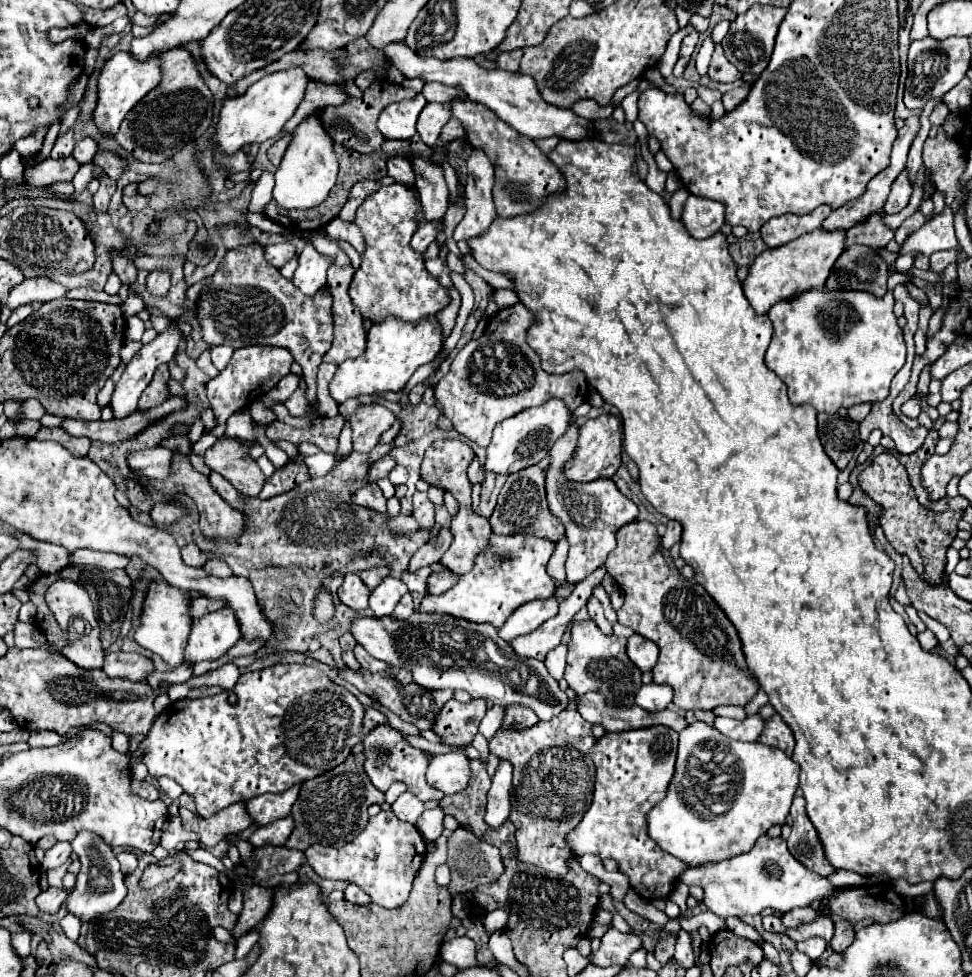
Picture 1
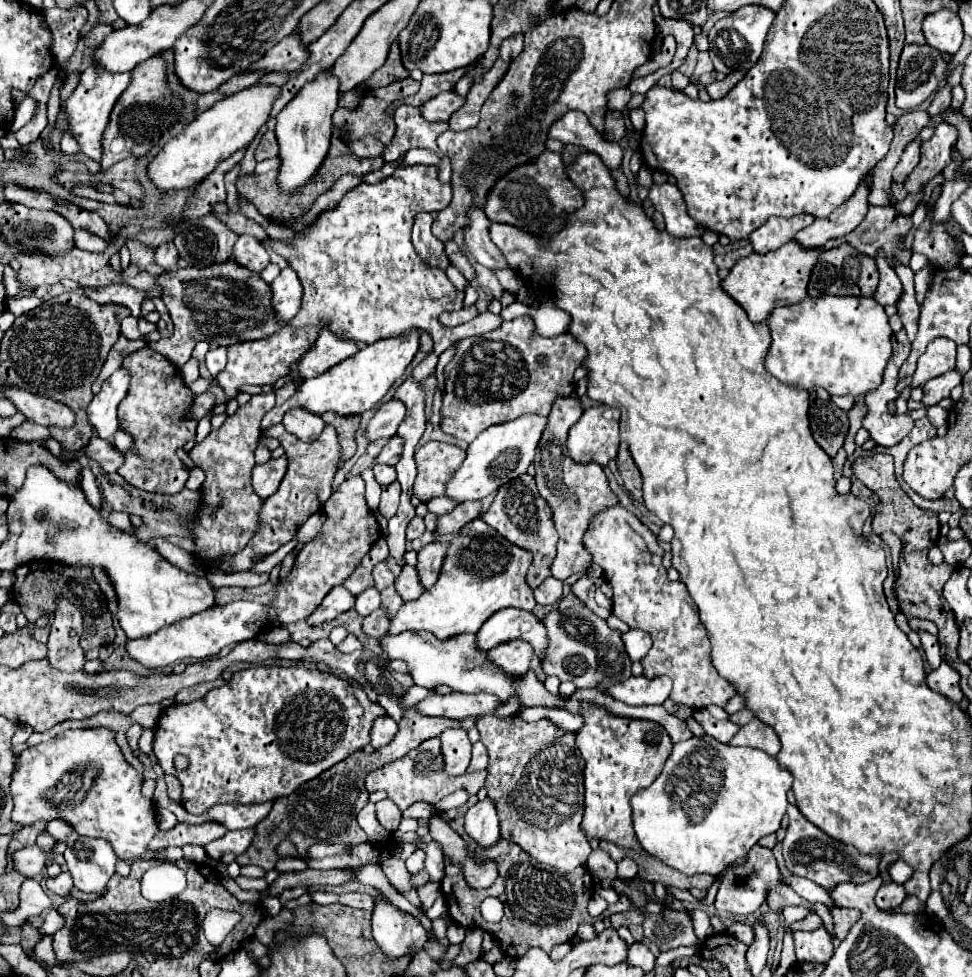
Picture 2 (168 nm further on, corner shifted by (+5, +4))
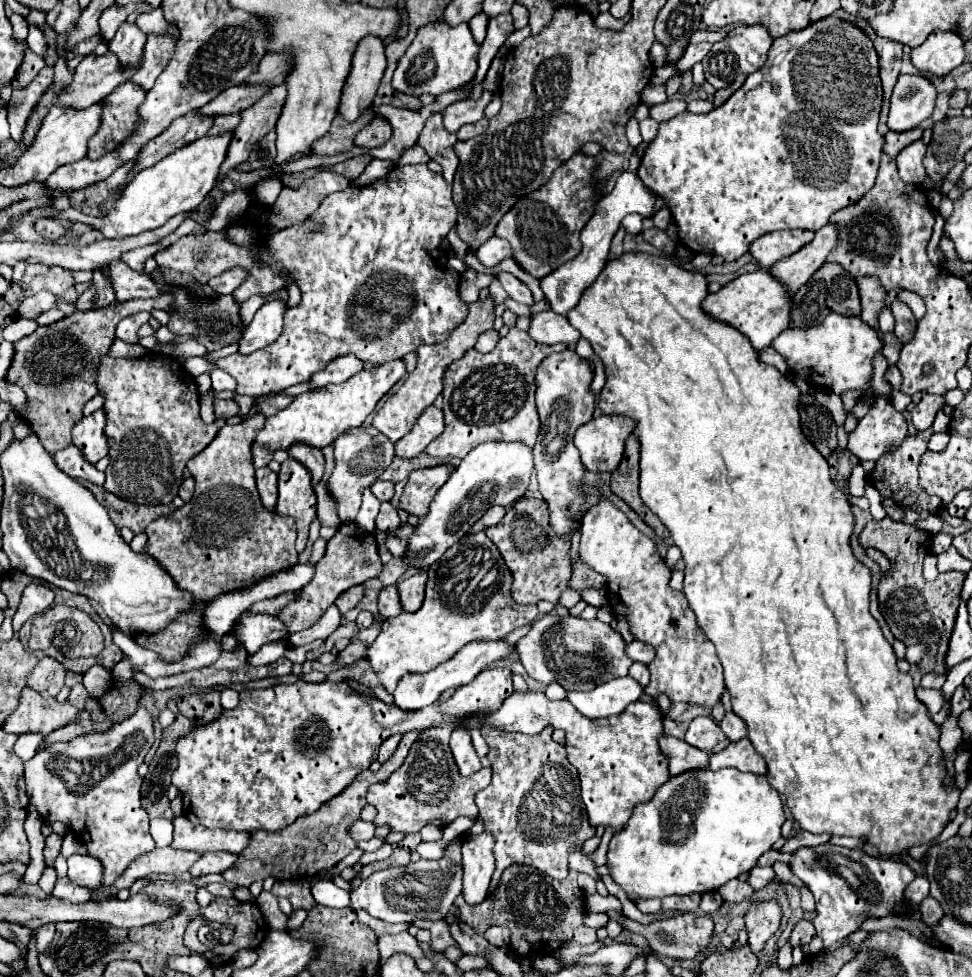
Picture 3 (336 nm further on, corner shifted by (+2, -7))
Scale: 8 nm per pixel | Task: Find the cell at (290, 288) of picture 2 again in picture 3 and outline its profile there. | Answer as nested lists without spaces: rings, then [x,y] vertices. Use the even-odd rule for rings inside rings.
[[[268,300],[252,318],[248,324],[248,330],[244,332],[240,340],[240,352],[250,354],[254,350],[260,350],[272,342],[278,340],[282,328],[284,328],[284,312],[288,310],[288,304],[284,300]]]

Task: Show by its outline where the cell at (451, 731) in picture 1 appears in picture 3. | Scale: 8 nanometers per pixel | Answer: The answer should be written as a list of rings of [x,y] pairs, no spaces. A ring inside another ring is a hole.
[[[420,732],[404,734],[394,756],[388,762],[384,762],[378,772],[372,770],[360,772],[360,776],[356,776],[356,780],[348,788],[344,788],[344,792],[340,792],[340,796],[334,796],[332,800],[328,800],[328,804],[322,804],[322,808],[318,808],[314,814],[302,816],[300,820],[296,820],[294,824],[290,824],[280,832],[264,832],[264,830],[254,832],[250,844],[244,848],[244,852],[240,852],[238,862],[224,872],[226,882],[234,886],[250,886],[252,882],[264,880],[268,876],[274,876],[276,880],[304,880],[320,872],[330,872],[342,858],[346,858],[352,850],[356,850],[356,842],[348,834],[348,830],[350,824],[360,820],[360,812],[366,806],[368,788],[376,782],[388,780],[388,776],[402,766],[404,758],[408,756],[418,736]]]

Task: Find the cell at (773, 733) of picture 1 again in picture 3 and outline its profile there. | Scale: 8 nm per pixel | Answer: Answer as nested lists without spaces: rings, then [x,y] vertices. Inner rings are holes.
[[[742,738],[738,742],[730,742],[722,752],[716,752],[710,756],[712,770],[724,768],[724,766],[732,766],[732,768],[738,768],[742,772],[754,772],[754,774],[768,772],[764,758],[752,748],[748,738]]]

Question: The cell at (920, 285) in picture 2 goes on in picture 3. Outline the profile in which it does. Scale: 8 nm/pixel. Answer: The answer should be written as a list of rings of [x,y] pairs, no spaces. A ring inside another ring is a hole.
[[[902,290],[902,292],[898,294],[898,298],[910,306],[910,310],[914,312],[914,318],[916,318],[916,320],[920,320],[920,318],[924,316],[926,308],[924,308],[924,300],[922,300],[922,296],[918,296],[918,294],[910,292],[910,290]]]

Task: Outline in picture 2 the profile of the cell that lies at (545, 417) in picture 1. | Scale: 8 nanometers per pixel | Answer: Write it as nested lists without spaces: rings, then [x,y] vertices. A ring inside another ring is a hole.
[[[525,415],[515,421],[485,429],[475,441],[469,443],[465,461],[449,477],[445,485],[445,497],[455,503],[479,501],[495,493],[507,481],[527,473],[527,467],[533,463],[535,449],[537,449],[543,429],[545,429],[545,417],[537,417],[537,415]]]

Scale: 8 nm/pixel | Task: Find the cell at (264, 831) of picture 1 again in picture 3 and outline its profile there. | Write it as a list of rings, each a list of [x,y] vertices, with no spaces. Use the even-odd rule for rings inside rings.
[[[206,852],[192,868],[190,874],[194,878],[204,876],[204,874],[222,874],[224,870],[228,870],[234,862],[236,862],[238,854],[232,852]]]

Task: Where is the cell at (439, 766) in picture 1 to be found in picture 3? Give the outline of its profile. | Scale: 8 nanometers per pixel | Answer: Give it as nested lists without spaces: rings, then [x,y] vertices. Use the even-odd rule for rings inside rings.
[[[456,728],[452,732],[450,750],[452,750],[452,756],[454,756],[454,760],[456,760],[462,776],[472,776],[474,772],[480,770],[480,758],[476,756],[476,752],[472,748],[470,732],[468,730]]]

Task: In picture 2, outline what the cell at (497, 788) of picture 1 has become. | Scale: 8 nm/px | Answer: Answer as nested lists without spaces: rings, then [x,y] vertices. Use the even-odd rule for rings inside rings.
[[[489,799],[473,805],[465,815],[465,833],[479,845],[489,847],[499,841],[499,817]]]

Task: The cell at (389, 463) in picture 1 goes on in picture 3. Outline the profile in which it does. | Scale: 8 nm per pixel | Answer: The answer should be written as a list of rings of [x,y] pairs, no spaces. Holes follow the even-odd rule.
[[[428,406],[424,410],[424,414],[418,418],[416,426],[396,442],[396,456],[398,458],[414,458],[420,452],[424,452],[424,448],[436,438],[440,436],[444,430],[444,416],[442,410]]]

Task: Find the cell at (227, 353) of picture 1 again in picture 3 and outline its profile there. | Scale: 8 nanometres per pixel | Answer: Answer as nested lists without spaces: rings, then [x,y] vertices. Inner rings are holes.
[[[214,368],[210,372],[210,376],[212,376],[212,388],[216,392],[220,392],[220,390],[234,390],[236,388],[234,378],[230,374],[226,374],[224,370],[220,370],[220,368]]]

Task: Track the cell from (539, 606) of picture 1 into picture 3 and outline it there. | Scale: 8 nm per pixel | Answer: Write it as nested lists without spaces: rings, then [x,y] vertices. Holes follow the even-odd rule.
[[[502,638],[500,640],[474,640],[472,644],[464,646],[456,656],[452,656],[448,662],[440,664],[438,668],[434,668],[434,670],[430,670],[426,674],[406,674],[406,676],[402,676],[396,690],[394,690],[396,706],[400,706],[404,710],[420,710],[420,708],[426,708],[430,704],[436,704],[438,696],[444,690],[468,684],[472,678],[478,676],[480,670],[488,668],[494,662],[506,660],[514,650],[516,648],[512,644],[508,644],[506,640],[502,640]],[[432,696],[434,696],[434,702],[432,702]]]

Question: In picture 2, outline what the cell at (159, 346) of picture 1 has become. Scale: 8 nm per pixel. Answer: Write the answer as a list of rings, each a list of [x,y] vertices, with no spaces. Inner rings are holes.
[[[115,371],[87,407],[87,419],[101,439],[111,439],[117,431],[117,405],[129,389],[129,373]]]

